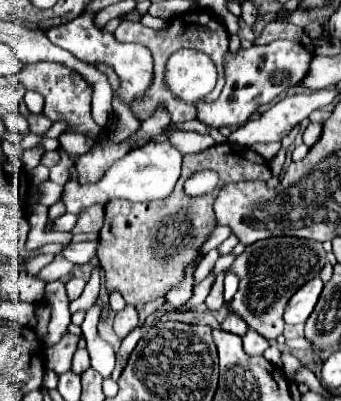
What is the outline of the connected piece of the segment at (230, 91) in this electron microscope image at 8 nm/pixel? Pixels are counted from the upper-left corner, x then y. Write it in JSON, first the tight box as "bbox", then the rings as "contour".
{"bbox":[197,39,311,129],"contour":[[[279,39],[269,45],[251,45],[249,49],[239,49],[237,55],[225,55],[225,87],[217,101],[199,107],[197,119],[215,129],[219,127],[239,127],[243,125],[261,105],[271,103],[283,91],[295,87],[309,69],[311,55],[301,47],[301,43]]]}

